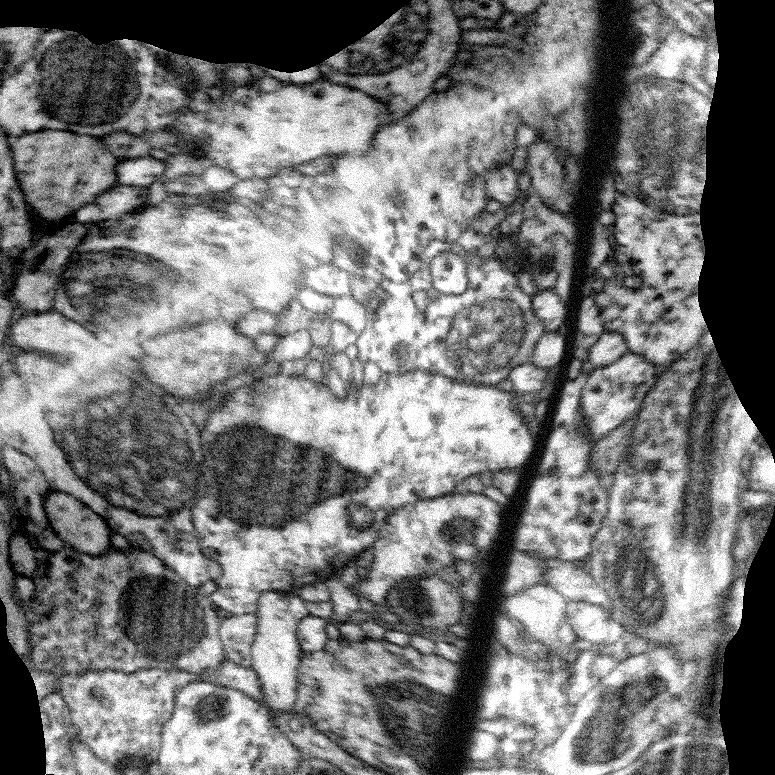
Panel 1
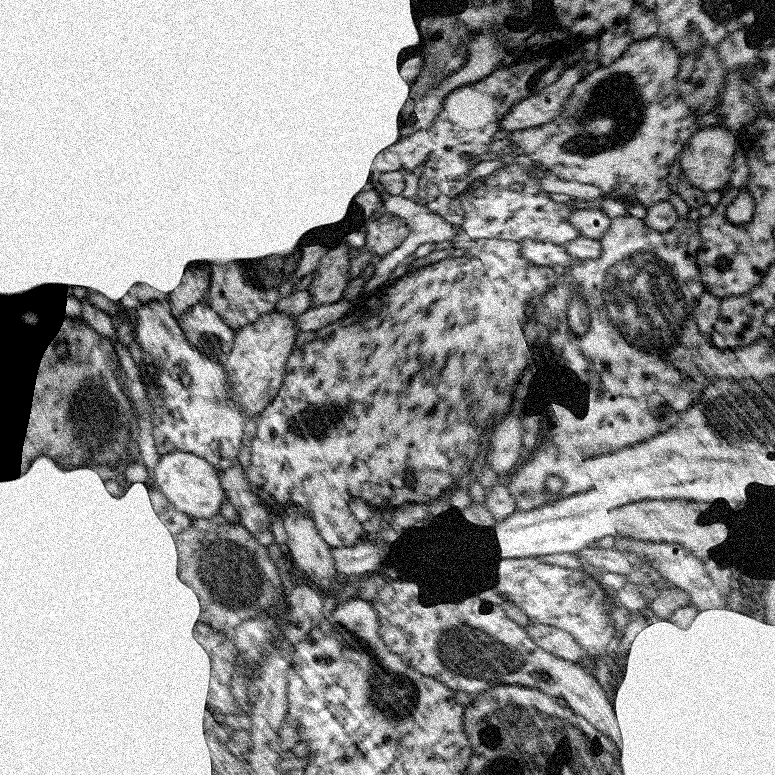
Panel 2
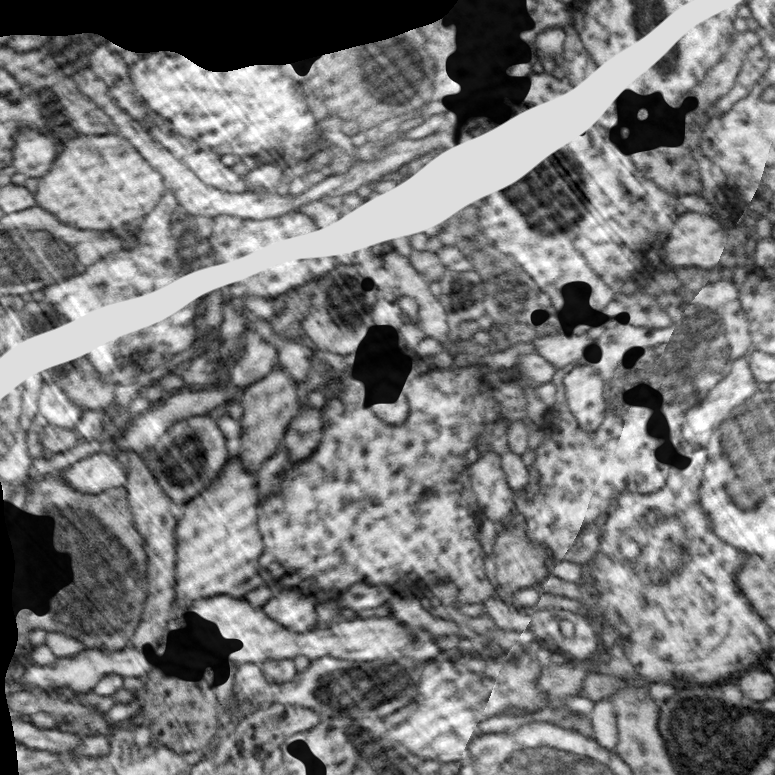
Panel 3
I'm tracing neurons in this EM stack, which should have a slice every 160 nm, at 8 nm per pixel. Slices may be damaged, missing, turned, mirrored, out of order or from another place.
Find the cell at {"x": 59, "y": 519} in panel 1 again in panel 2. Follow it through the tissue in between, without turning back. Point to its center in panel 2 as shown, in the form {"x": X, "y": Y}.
{"x": 194, "y": 486}

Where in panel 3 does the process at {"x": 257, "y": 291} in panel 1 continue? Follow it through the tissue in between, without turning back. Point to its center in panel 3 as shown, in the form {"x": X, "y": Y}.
{"x": 268, "y": 406}

